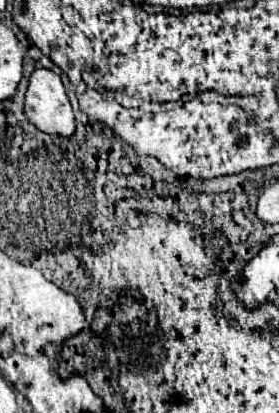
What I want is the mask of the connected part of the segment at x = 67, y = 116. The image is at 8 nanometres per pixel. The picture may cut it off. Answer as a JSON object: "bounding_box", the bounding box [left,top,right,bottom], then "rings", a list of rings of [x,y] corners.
{"bounding_box":[24,69,74,135],"rings":[[[34,69],[30,75],[24,113],[36,129],[50,135],[74,133],[74,113],[60,75],[50,69]]]}

